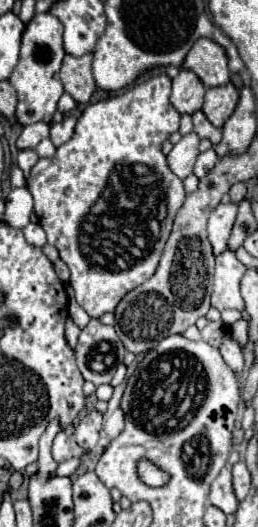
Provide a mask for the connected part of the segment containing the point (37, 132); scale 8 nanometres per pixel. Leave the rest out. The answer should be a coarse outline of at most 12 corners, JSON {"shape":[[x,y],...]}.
{"shape":[[34,122],[22,128],[18,148],[36,148],[48,138],[50,124]]}

